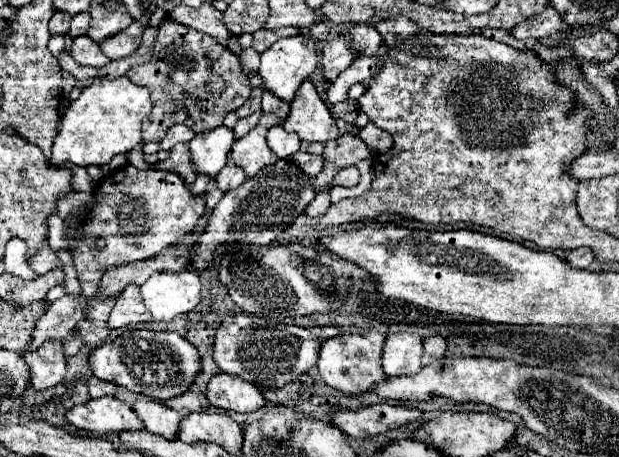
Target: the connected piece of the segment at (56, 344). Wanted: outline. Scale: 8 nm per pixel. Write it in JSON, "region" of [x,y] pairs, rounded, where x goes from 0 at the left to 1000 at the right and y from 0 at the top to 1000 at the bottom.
{"region":[[[76,746],[63,768],[40,777],[50,812],[50,847],[57,856],[73,856],[89,847],[105,825],[105,777],[99,746]]]}

